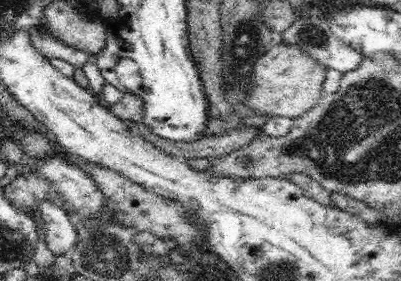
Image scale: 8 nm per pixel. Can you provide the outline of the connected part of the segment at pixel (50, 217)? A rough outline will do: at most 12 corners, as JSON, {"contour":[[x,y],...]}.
{"contour":[[50,199],[39,204],[45,241],[70,256],[77,234],[68,212]]}

